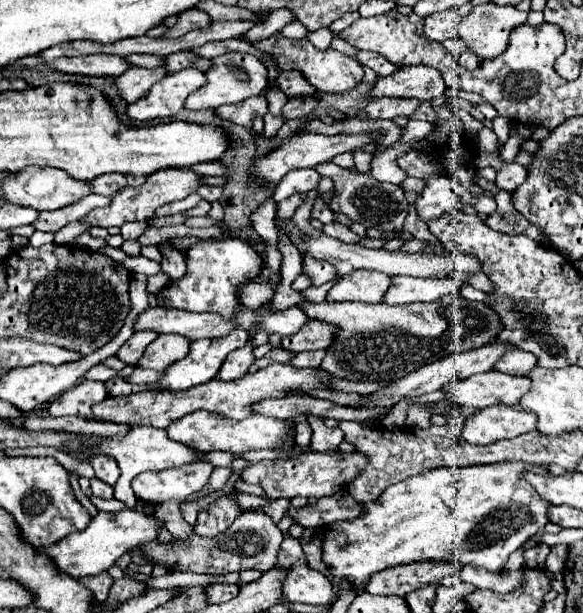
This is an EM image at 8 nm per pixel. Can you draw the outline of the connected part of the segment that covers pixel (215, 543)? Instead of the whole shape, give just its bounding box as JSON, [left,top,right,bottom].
[130,511,282,575]

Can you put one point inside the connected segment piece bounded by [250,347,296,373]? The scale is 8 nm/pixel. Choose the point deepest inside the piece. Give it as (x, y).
(279, 355)

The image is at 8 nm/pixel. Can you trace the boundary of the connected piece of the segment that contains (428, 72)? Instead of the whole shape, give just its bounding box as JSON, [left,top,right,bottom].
[370,67,446,101]

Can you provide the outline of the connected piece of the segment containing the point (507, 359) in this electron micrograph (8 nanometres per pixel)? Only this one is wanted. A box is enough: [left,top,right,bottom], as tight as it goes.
[496,349,538,375]

